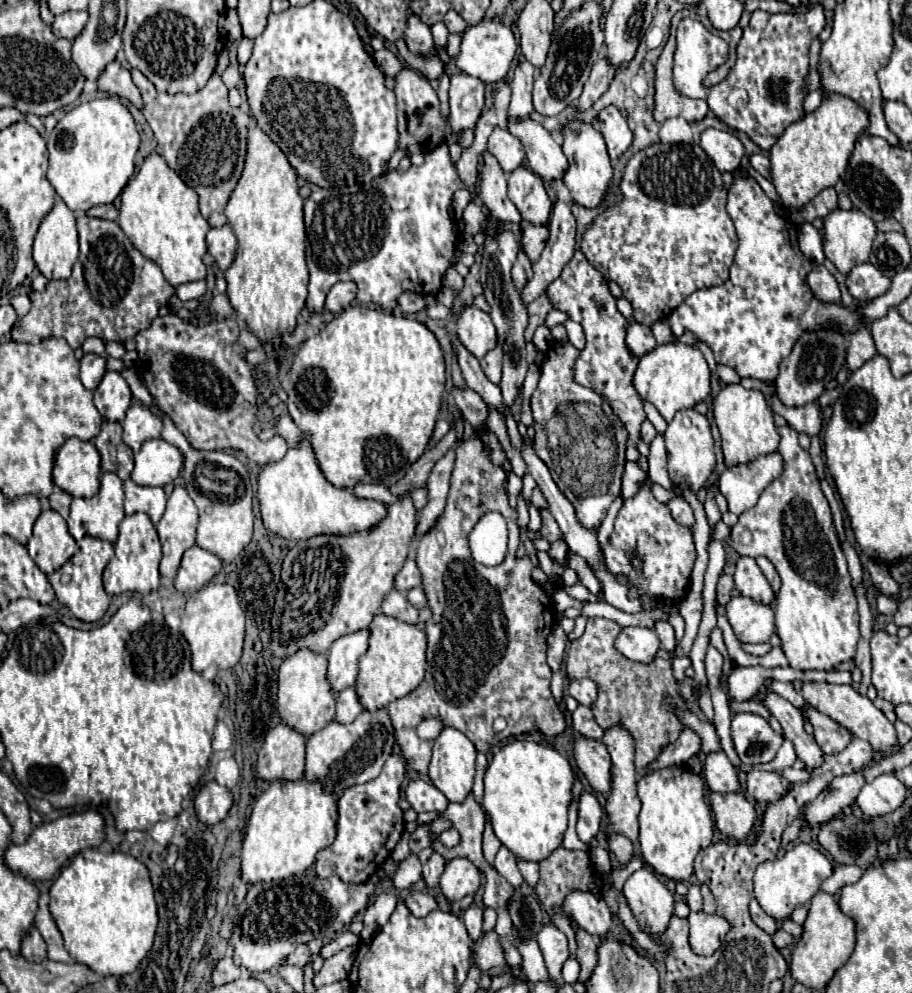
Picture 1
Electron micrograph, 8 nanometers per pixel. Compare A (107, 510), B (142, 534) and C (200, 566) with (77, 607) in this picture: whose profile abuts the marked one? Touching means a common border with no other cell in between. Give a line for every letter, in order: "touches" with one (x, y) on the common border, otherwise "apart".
A: touches (96, 537)
B: touches (103, 572)
C: apart

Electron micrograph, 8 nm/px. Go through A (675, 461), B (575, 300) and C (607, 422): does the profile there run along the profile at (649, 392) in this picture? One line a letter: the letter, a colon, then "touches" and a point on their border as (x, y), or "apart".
A: touches (678, 411)
B: touches (633, 382)
C: apart

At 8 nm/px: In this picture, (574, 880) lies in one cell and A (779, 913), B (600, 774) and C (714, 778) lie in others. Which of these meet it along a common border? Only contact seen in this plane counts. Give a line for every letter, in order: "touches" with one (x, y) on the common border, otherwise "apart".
A: apart
B: apart
C: apart

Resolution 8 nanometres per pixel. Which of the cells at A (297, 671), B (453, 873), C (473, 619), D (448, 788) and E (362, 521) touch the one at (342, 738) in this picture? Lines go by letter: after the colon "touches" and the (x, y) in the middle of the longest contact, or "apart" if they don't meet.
A: touches (320, 729)
B: apart
C: touches (392, 724)
D: apart
E: apart

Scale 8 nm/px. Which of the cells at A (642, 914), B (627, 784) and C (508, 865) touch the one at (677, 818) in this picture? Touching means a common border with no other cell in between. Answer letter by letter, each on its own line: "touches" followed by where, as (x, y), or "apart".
A: touches (653, 870)
B: touches (639, 811)
C: apart

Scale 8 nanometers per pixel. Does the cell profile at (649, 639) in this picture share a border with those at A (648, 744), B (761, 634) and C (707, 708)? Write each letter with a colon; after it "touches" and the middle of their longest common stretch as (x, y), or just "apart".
A: touches (624, 655)
B: apart
C: apart

